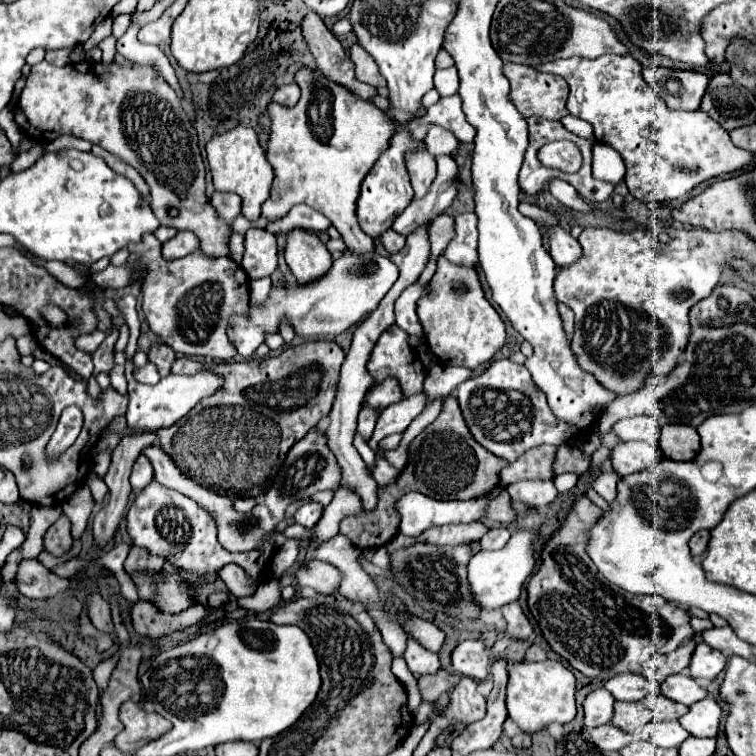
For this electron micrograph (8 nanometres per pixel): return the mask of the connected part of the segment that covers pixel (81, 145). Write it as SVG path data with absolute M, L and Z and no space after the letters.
M63 135L57 137L55 141L51 141L49 145L45 145L45 151L61 151L61 149L77 149L77 151L91 151L91 143L71 137L71 135Z

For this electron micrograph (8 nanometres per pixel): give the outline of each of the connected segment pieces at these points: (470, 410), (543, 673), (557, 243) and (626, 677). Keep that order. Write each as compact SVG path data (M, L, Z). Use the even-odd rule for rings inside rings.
M499 359L493 361L485 373L471 377L457 387L461 413L475 441L507 461L515 461L521 453L537 445L565 445L571 443L573 435L579 435L577 427L551 413L543 391L531 383L531 375L523 365L517 365L511 359Z
M553 659L511 665L507 683L507 711L509 717L529 735L543 731L549 723L569 723L577 713L573 673L563 663Z
M555 227L555 231L551 233L551 257L555 263L559 265L573 265L579 261L581 257L581 245L577 239L573 239L569 235L569 231Z
M621 673L607 679L603 687L619 701L637 701L637 699L643 699L647 693L645 691L647 679L633 673Z

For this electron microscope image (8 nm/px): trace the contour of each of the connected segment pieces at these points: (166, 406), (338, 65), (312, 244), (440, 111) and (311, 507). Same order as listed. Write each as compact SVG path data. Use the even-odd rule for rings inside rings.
M126 363L125 376L128 383L129 403L127 407L129 407L129 413L125 417L127 417L127 425L131 431L139 431L139 429L157 431L159 427L169 427L175 421L179 421L181 417L185 417L203 397L213 395L221 387L221 377L217 377L215 373L197 373L193 377L169 373L157 385L141 385L133 379L132 371L133 363Z
M309 11L303 19L301 19L301 31L303 31L303 39L309 45L311 55L317 61L317 69L321 69L321 73L327 73L329 79L345 85L347 89L353 89L353 93L357 93L363 99L371 99L375 95L375 89L367 83L361 83L355 77L355 65L349 59L349 55L343 51L341 43L335 39L335 35L327 29L327 25L323 23L323 19Z
M293 229L287 239L285 261L297 281L297 285L309 285L321 279L333 265L331 253L305 229Z
M459 95L441 97L435 105L431 105L427 109L427 113L423 117L413 119L409 123L415 139L425 139L431 125L439 125L439 127L451 131L463 143L471 143L475 137L475 129L467 123L465 113L461 109L461 97Z
M311 501L311 503L305 503L303 507L297 509L295 513L295 523L303 525L303 527L313 527L319 519L321 519L321 513L323 513L323 505Z

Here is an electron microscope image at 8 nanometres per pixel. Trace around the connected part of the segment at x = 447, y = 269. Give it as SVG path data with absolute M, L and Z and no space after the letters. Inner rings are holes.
M441 253L437 259L437 271L427 287L429 291L417 301L417 317L437 363L475 369L481 363L487 363L505 345L505 323L485 299L475 267L449 263Z

